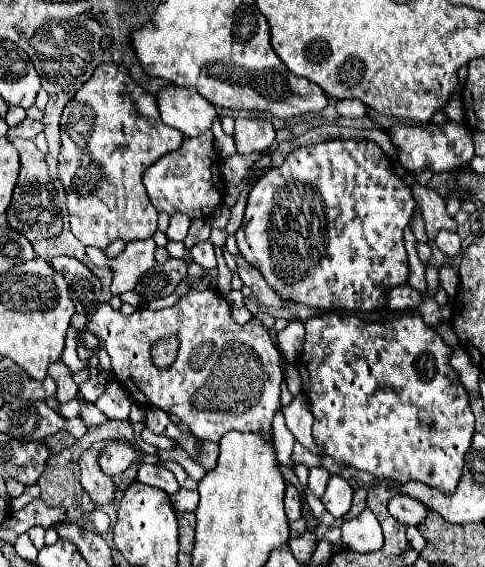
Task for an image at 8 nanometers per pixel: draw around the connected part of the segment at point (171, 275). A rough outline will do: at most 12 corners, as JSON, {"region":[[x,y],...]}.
{"region":[[169,258],[161,272],[143,274],[143,300],[167,298],[187,274],[187,262]]}

